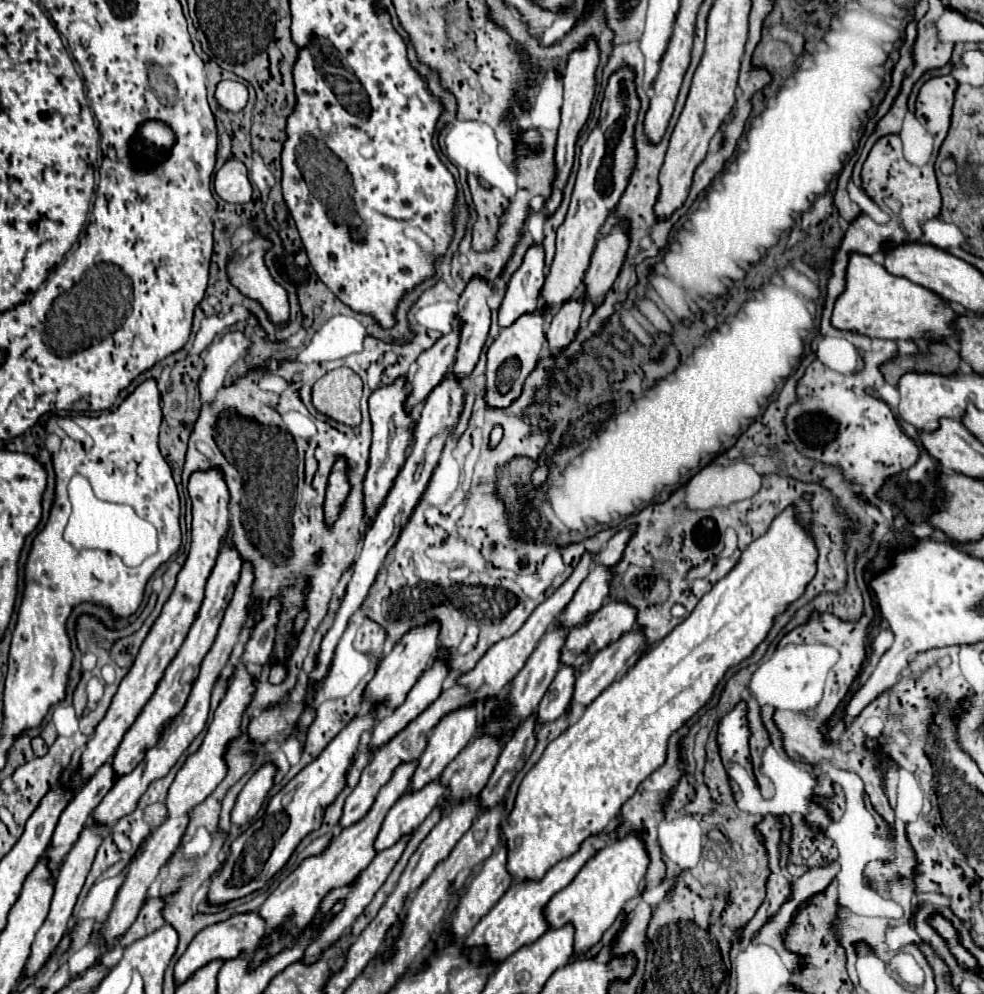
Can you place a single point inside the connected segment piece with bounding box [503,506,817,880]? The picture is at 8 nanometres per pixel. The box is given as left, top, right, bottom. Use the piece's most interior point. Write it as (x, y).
(585, 775)

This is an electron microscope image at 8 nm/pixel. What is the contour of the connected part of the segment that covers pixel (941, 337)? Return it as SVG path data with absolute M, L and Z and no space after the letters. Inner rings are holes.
M851 254L847 266L847 288L837 298L831 322L839 330L853 330L867 336L889 340L913 340L913 342L959 342L959 330L955 328L961 312L943 300L933 290L927 290L903 276L889 274L881 264L869 256Z

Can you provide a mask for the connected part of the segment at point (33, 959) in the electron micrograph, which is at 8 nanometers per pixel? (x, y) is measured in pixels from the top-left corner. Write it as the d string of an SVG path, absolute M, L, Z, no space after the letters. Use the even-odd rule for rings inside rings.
M87 824L85 830L81 832L77 844L67 854L61 870L55 876L55 894L53 894L53 900L51 900L51 908L49 908L49 914L47 914L43 926L39 928L39 932L35 936L35 942L33 942L33 948L31 948L31 956L29 956L29 960L25 964L25 970L23 970L23 978L35 976L47 964L47 960L55 952L57 944L65 936L65 932L69 928L69 922L71 922L73 906L77 902L77 896L79 896L83 884L85 884L85 876L87 876L87 872L89 872L89 868L93 864L93 858L95 858L95 852L97 852L97 848L99 848L99 844L103 840L103 834L105 834L105 826L101 826L101 824Z

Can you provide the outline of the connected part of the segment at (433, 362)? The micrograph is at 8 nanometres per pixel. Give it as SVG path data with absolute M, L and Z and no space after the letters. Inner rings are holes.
M455 320L453 330L417 358L417 372L411 376L411 392L405 400L405 410L411 416L419 414L421 406L429 398L429 392L433 392L433 388L437 388L437 384L441 384L441 380L445 380L445 376L451 372L459 344L459 330L461 320Z

